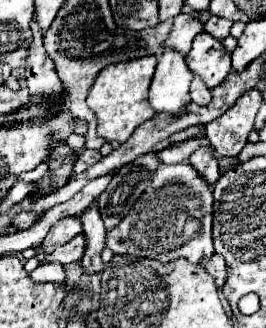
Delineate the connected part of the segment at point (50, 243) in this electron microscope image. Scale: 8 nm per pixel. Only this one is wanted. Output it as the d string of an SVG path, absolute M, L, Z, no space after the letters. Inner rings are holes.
M77 217L61 219L51 227L51 231L47 233L47 237L41 243L41 247L43 247L45 253L51 253L55 247L61 247L61 245L69 243L81 231L83 231L83 225L81 225L81 221Z

